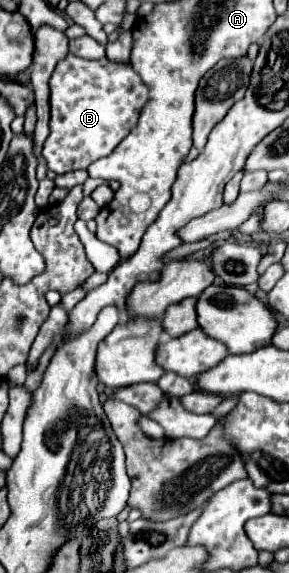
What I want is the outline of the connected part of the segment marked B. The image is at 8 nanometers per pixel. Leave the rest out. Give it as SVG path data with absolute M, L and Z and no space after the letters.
M68 54L56 64L50 78L50 136L42 150L48 168L66 174L108 156L138 122L146 100L148 88L130 64L114 64L106 58L84 60Z

